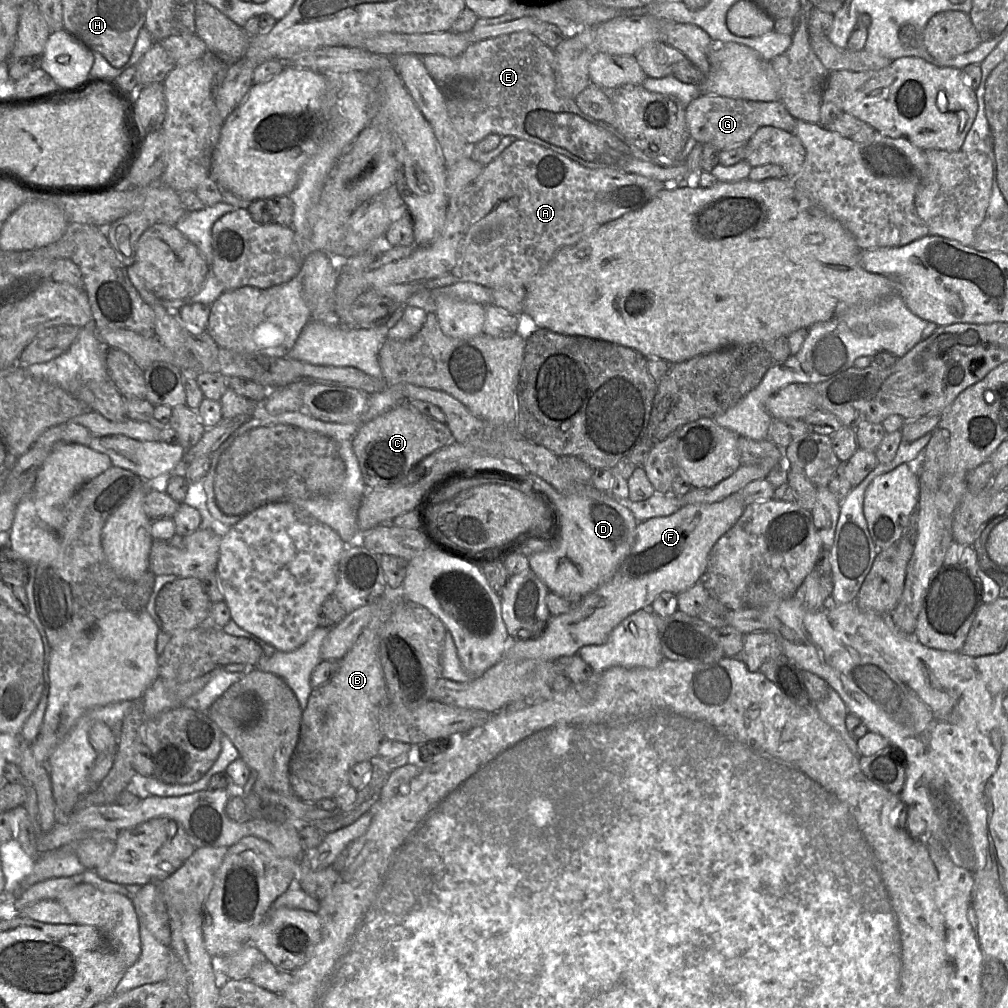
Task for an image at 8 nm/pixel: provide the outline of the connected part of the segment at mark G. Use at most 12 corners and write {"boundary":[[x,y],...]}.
{"boundary":[[702,94],[686,107],[690,136],[719,151],[763,126],[752,101]]}

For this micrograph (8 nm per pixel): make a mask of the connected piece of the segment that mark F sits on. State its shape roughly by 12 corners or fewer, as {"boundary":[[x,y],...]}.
{"boundary":[[734,493],[638,522],[614,576],[503,658],[605,643],[660,593],[701,581],[745,507]]}

